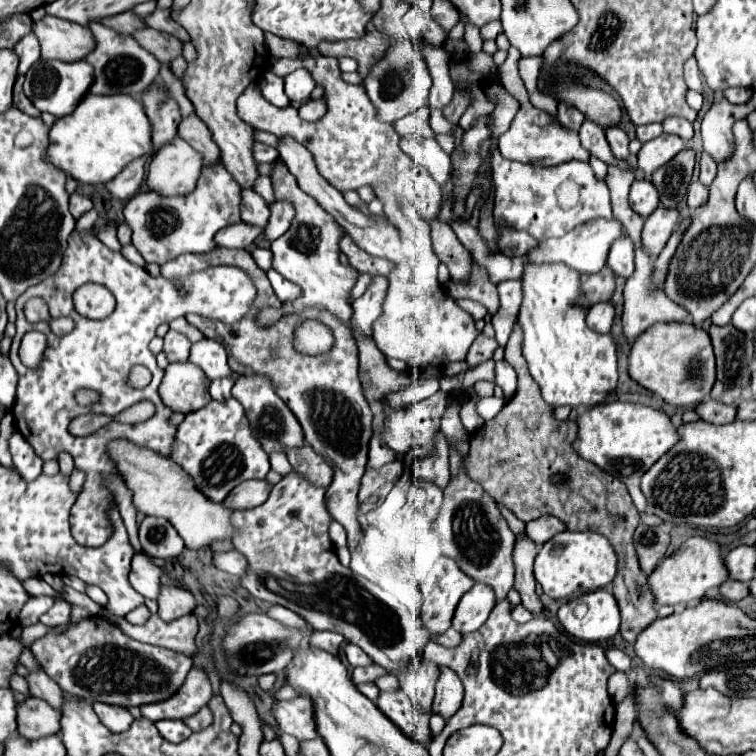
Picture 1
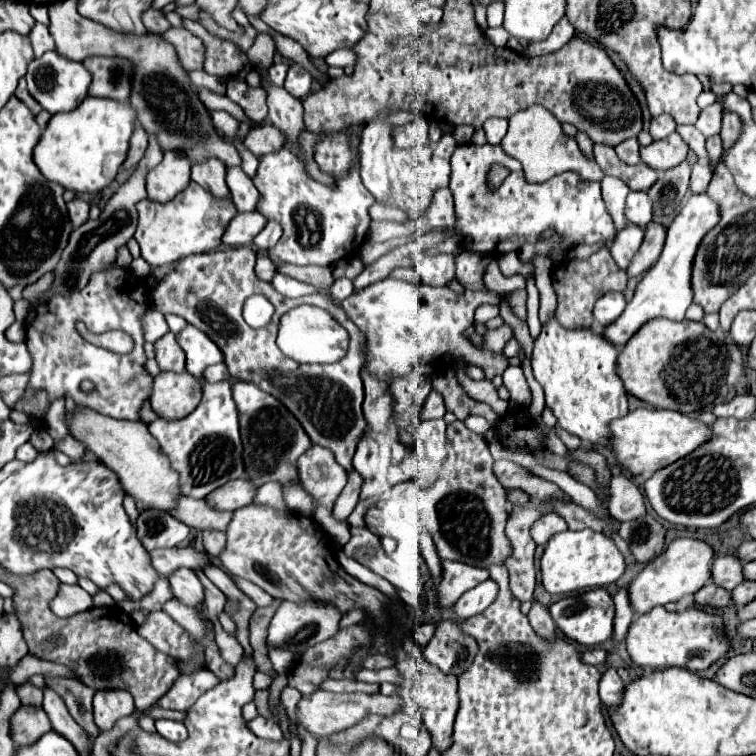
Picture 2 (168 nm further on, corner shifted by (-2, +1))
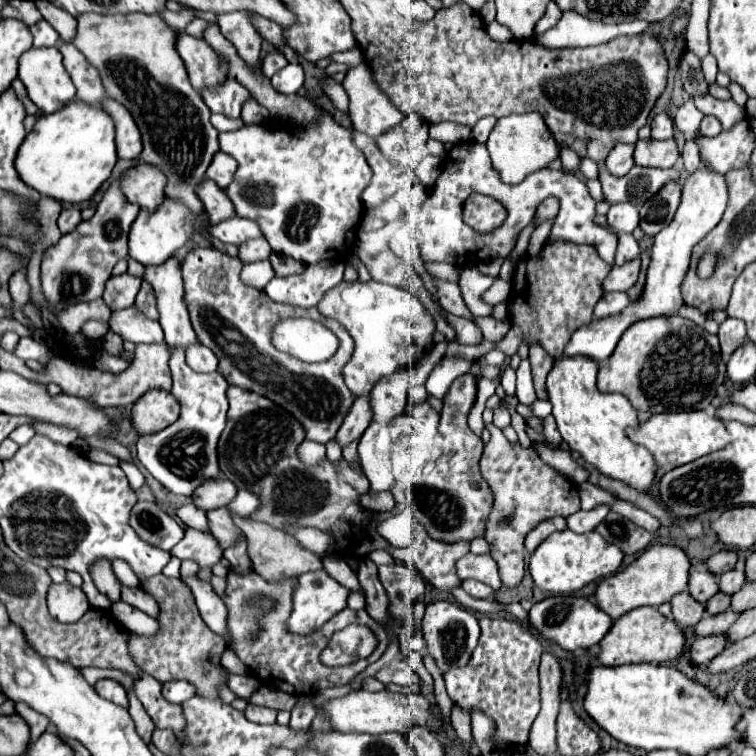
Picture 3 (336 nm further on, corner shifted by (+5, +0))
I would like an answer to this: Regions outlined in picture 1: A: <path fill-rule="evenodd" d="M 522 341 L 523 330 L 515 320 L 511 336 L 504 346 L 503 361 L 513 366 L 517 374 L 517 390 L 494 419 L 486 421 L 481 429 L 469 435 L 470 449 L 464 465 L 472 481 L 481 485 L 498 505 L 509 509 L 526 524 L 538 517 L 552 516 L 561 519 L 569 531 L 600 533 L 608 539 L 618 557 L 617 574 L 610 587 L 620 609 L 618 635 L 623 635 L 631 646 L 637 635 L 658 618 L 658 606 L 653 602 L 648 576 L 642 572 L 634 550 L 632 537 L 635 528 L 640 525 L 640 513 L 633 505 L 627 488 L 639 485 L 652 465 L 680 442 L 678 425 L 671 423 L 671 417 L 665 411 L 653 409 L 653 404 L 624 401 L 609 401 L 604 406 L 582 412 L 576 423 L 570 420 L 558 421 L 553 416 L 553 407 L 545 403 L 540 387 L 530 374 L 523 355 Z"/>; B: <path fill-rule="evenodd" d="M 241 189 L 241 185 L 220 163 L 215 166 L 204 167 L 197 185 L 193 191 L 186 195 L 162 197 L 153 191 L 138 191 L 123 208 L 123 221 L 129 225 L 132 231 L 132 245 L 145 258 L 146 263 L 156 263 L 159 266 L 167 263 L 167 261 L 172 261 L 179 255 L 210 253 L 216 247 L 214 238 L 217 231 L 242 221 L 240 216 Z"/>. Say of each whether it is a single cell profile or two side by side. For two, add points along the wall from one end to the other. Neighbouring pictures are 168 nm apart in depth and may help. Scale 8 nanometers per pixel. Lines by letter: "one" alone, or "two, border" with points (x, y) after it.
A: two, border (576, 423), (577, 434), (572, 442), (574, 450), (618, 478), (627, 487)
B: one

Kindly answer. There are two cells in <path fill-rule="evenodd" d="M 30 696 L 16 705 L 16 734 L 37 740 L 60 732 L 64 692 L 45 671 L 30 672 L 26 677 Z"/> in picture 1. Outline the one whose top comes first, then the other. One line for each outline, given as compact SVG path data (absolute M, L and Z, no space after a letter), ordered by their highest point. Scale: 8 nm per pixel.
M45 671L30 672L26 680L30 688L30 696L43 699L49 703L50 707L53 707L53 710L62 712L65 703L63 689L53 679L50 679Z
M29 696L16 705L16 734L24 739L37 740L60 732L62 714L49 703Z

